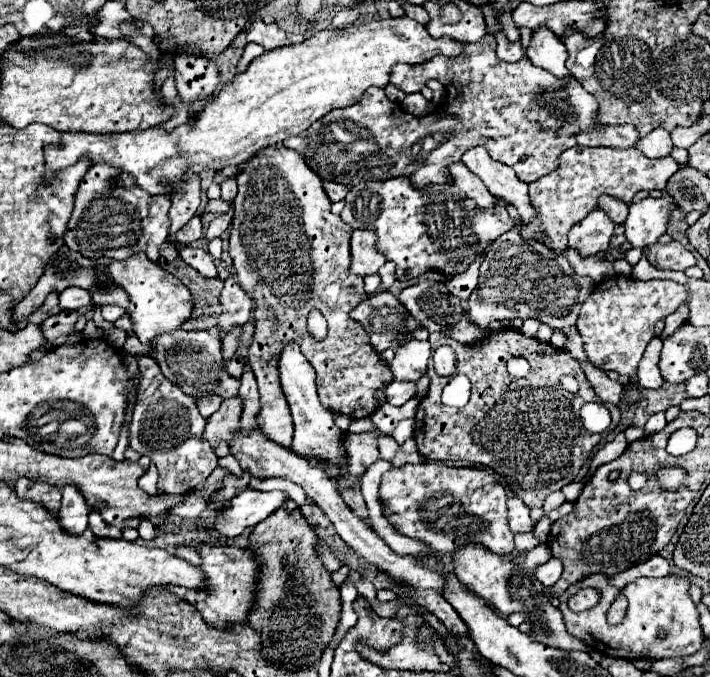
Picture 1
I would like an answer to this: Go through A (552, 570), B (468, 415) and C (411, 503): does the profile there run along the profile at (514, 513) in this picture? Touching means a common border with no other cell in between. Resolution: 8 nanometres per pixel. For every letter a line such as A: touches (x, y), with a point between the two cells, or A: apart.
A: apart
B: touches (527, 507)
C: touches (507, 520)

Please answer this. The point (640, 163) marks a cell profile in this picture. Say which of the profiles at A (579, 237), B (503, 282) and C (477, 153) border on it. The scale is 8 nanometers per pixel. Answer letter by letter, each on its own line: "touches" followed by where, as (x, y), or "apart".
A: touches (579, 222)
B: touches (531, 238)
C: touches (532, 206)

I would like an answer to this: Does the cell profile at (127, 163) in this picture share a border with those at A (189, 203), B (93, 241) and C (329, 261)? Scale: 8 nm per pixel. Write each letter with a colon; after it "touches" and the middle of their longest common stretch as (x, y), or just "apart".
A: touches (185, 182)
B: touches (132, 180)
C: touches (261, 150)

